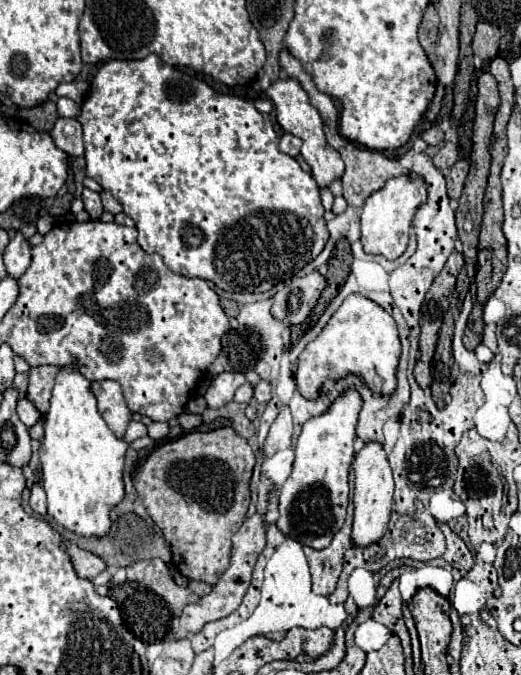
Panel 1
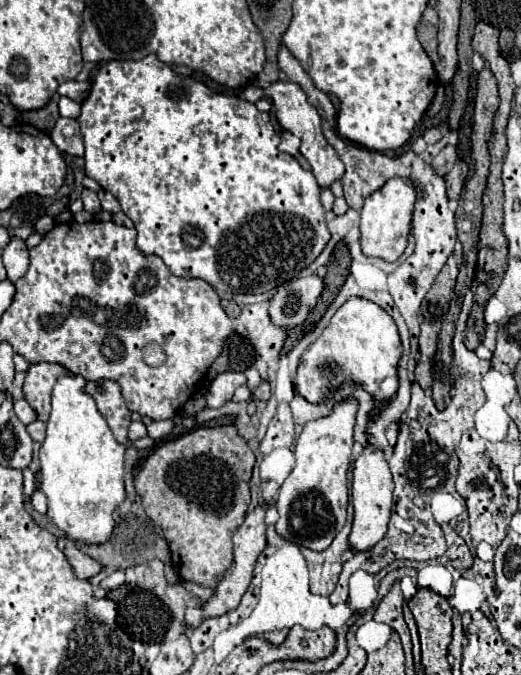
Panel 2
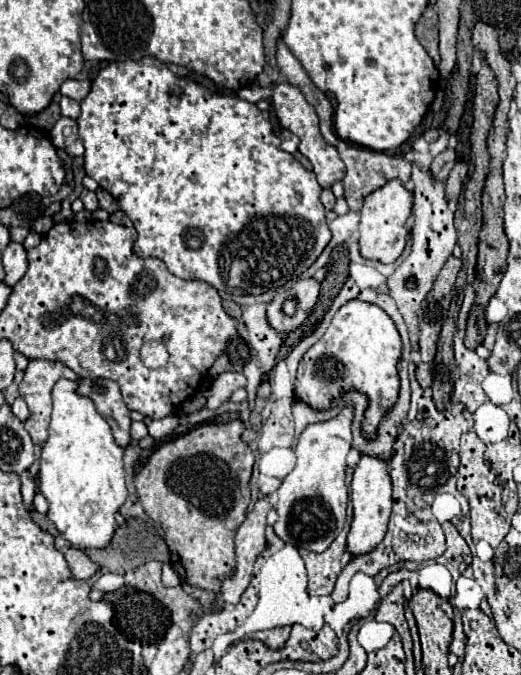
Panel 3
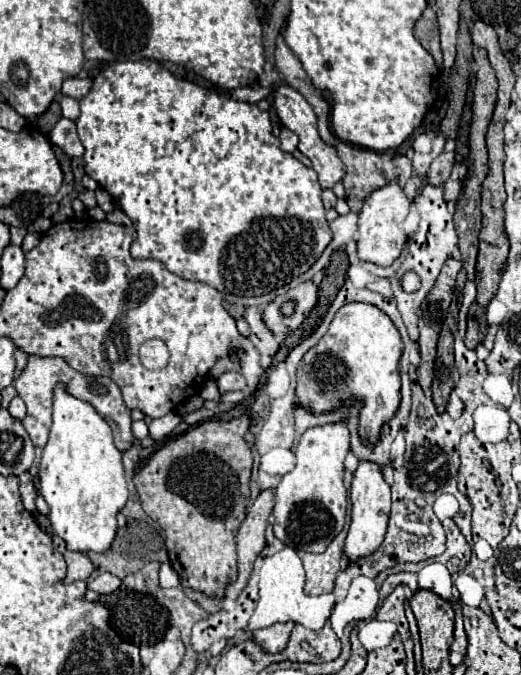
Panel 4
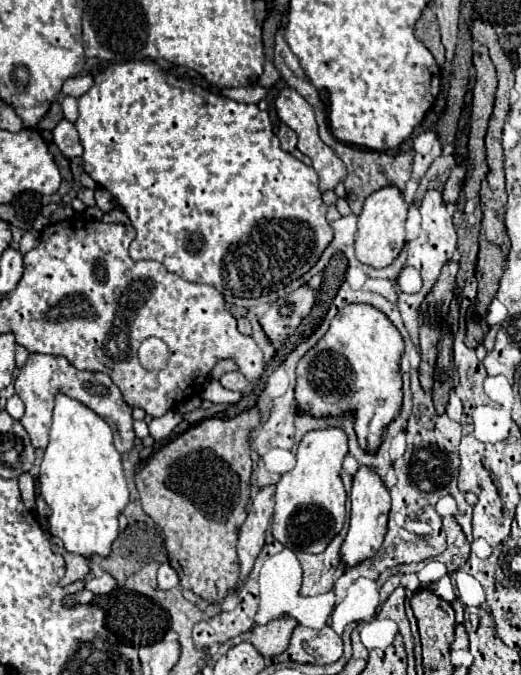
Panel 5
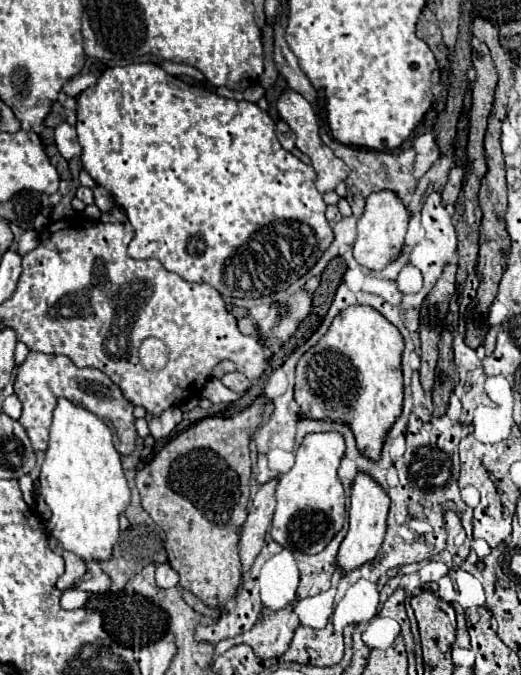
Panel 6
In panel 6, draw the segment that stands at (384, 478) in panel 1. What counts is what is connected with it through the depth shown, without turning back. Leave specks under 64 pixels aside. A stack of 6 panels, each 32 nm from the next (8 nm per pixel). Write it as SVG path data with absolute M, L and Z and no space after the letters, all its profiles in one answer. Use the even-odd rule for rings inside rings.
M358 472L354 486L352 486L352 494L350 494L350 520L348 520L350 528L348 528L344 542L340 544L340 552L338 552L338 566L344 572L354 570L360 564L366 564L368 560L372 560L376 556L376 552L382 546L384 534L386 534L388 508L390 508L390 498L388 498L386 490L370 474Z

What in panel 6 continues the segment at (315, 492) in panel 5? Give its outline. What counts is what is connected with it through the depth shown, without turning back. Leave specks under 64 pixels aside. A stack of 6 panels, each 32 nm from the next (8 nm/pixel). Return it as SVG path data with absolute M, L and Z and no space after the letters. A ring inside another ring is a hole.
M340 432L308 434L304 438L304 442L298 446L294 468L280 476L278 488L276 488L276 512L274 512L270 534L278 544L282 544L282 548L288 548L292 552L318 554L328 546L332 536L336 536L336 532L342 530L344 514L346 514L346 510L344 510L346 496L344 496L344 486L338 478L338 468L344 458L344 452L346 452L346 442Z

